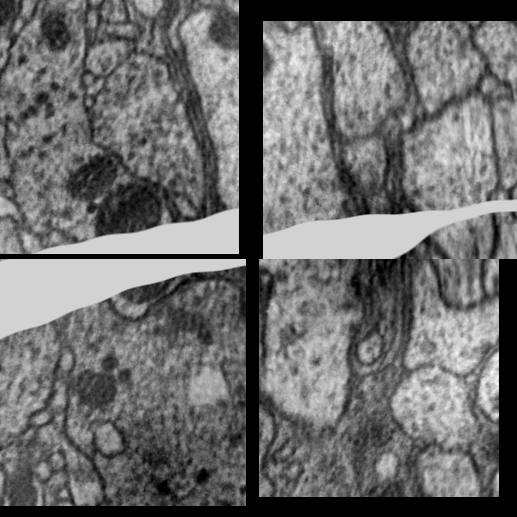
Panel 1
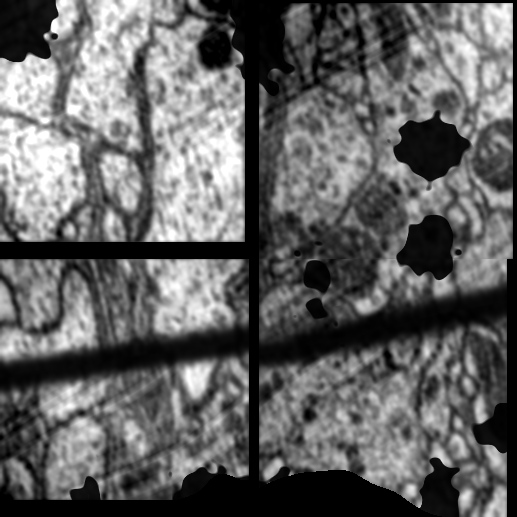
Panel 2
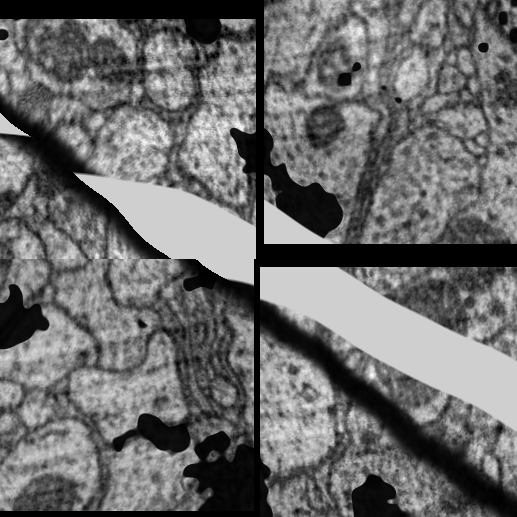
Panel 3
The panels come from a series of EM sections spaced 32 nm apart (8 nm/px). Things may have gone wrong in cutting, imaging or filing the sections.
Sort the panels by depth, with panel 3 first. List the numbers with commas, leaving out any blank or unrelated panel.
3, 1, 2

